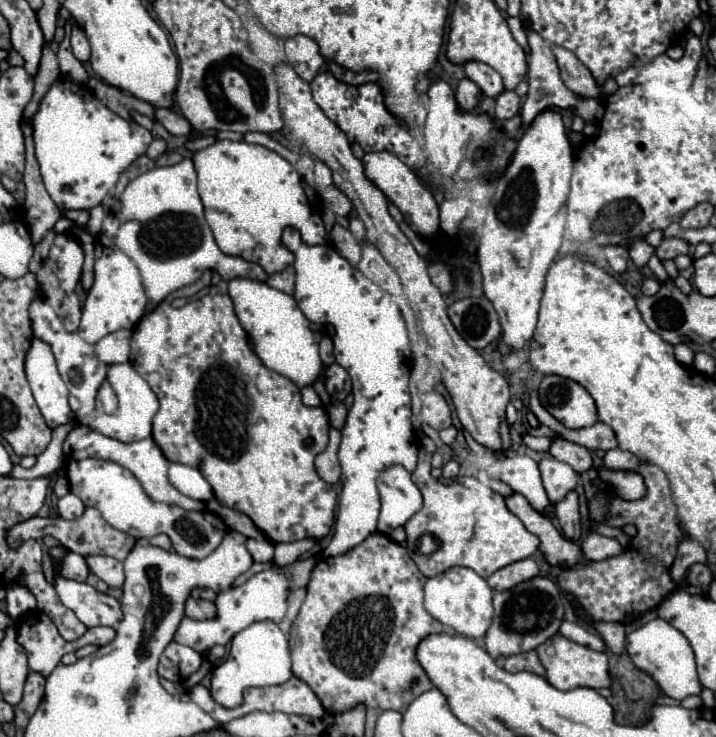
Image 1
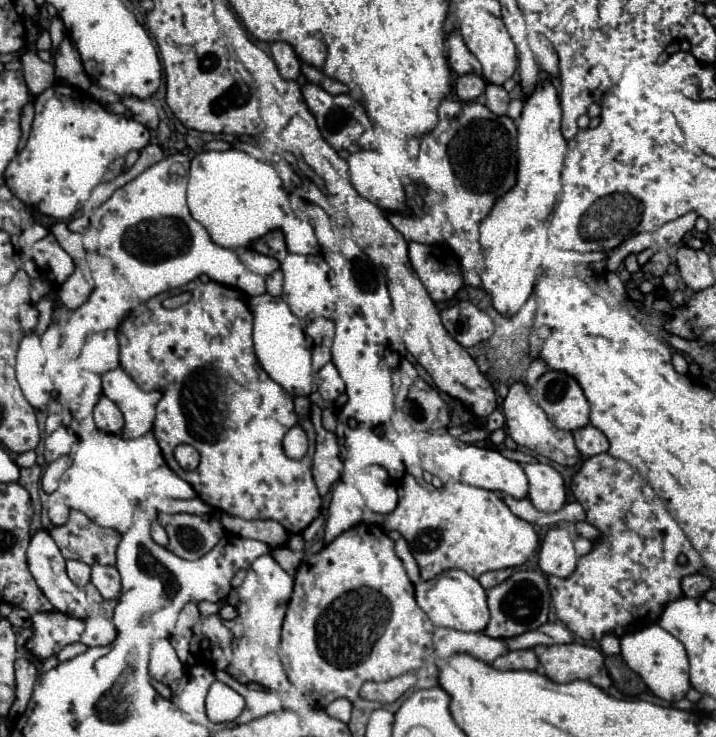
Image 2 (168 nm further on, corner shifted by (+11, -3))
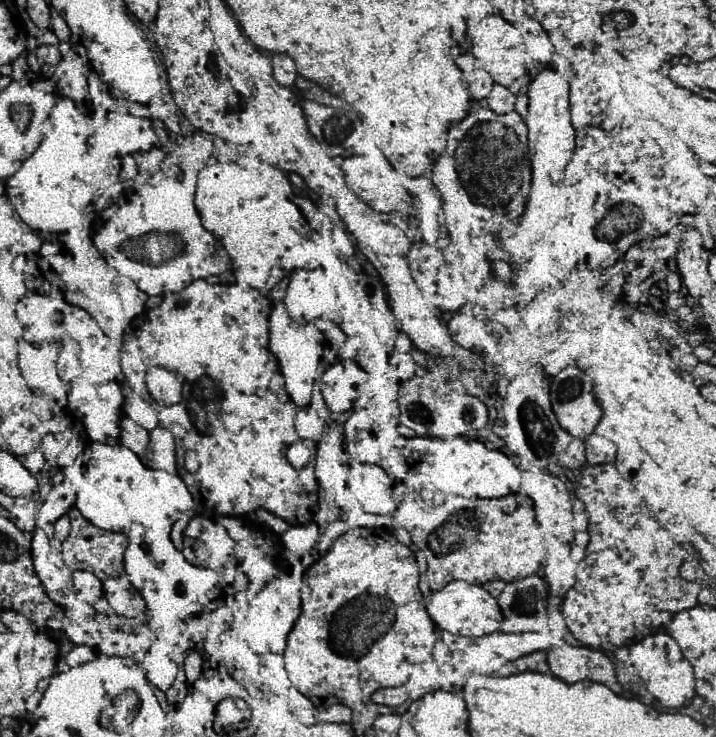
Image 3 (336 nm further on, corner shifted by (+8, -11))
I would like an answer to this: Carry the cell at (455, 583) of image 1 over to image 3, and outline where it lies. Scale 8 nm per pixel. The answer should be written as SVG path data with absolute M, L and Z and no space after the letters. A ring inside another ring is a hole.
M451 580L441 590L431 592L425 606L427 606L431 620L441 630L451 632L455 636L477 638L477 636L491 634L491 632L499 630L497 602L481 586L475 586L475 584L469 584L469 582L463 582L463 580Z

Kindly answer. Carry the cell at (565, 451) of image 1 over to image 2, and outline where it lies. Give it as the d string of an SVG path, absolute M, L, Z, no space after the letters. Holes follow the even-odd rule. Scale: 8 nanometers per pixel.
M514 382L510 386L508 396L502 402L502 412L506 418L506 432L518 446L524 446L524 448L528 448L540 456L546 456L546 458L562 464L562 466L574 466L580 460L580 452L574 446L572 432L560 430L548 420L546 412L538 404L532 402L524 382Z

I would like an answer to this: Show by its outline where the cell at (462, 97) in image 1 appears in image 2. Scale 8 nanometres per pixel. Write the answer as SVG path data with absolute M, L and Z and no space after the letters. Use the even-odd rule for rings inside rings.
M468 74L468 76L458 76L456 80L456 94L462 100L476 100L486 88L486 80L482 76L476 74Z

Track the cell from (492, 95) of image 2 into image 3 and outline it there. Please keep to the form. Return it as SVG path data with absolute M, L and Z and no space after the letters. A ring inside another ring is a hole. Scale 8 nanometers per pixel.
M493 86L493 90L491 90L489 96L485 98L485 102L487 102L487 106L489 106L497 116L501 116L501 114L507 114L507 112L513 110L515 98L509 94L507 88L503 88L503 86Z

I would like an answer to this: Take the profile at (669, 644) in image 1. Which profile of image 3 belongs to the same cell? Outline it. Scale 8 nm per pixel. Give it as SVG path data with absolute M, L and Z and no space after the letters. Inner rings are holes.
M655 632L639 642L635 642L631 648L631 664L637 668L639 676L643 678L647 690L665 706L677 708L691 704L695 696L695 674L691 668L691 662L683 656L679 644L667 634L667 632Z

